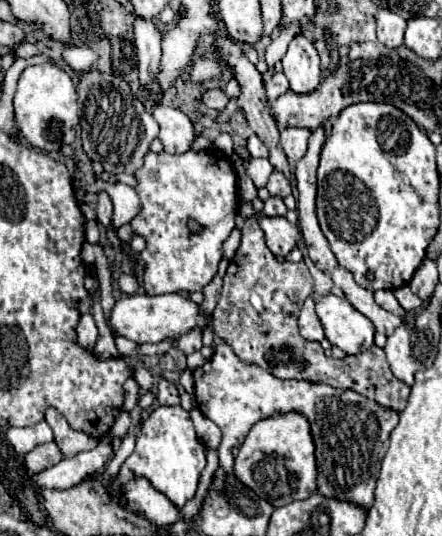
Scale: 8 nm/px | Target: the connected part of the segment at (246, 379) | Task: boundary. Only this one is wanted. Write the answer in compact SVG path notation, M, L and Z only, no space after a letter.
M225 342L215 346L215 354L211 360L207 360L203 366L193 370L195 378L195 400L199 410L213 420L221 432L223 442L217 448L221 470L227 474L233 472L233 446L241 446L251 426L263 418L271 418L275 414L285 412L299 412L309 420L311 436L315 442L315 460L317 460L317 492L325 498L337 498L341 502L351 502L359 506L361 510L369 510L373 504L373 492L375 492L375 480L379 476L377 460L381 462L387 448L389 448L389 434L393 432L399 412L391 408L383 408L375 400L369 400L353 390L341 390L327 384L313 384L307 380L281 380L275 378L269 370L257 366L257 364L245 364L239 360L239 356L233 352L233 348Z

